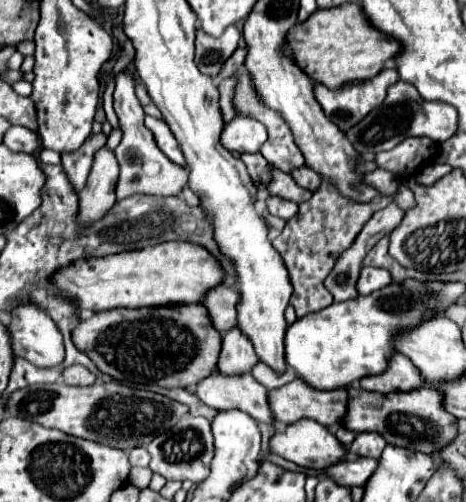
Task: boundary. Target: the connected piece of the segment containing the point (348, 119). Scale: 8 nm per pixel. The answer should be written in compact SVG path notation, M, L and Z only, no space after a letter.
M386 67L378 73L378 77L368 79L366 83L346 83L338 89L328 89L322 83L314 83L314 97L320 103L320 107L324 109L324 113L328 115L328 119L332 119L342 131L348 131L352 125L356 125L358 121L362 121L364 115L368 115L374 107L378 107L384 97L386 97L386 89L398 81L398 71L394 67Z

